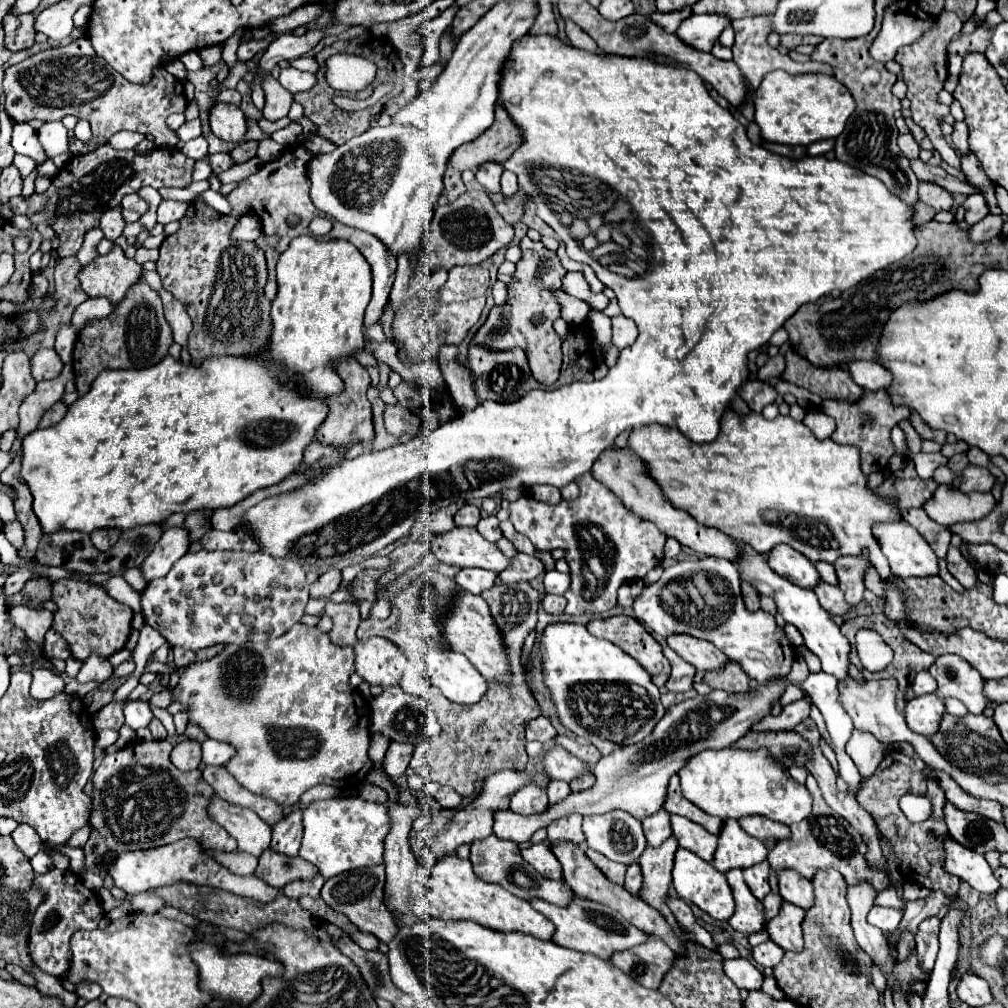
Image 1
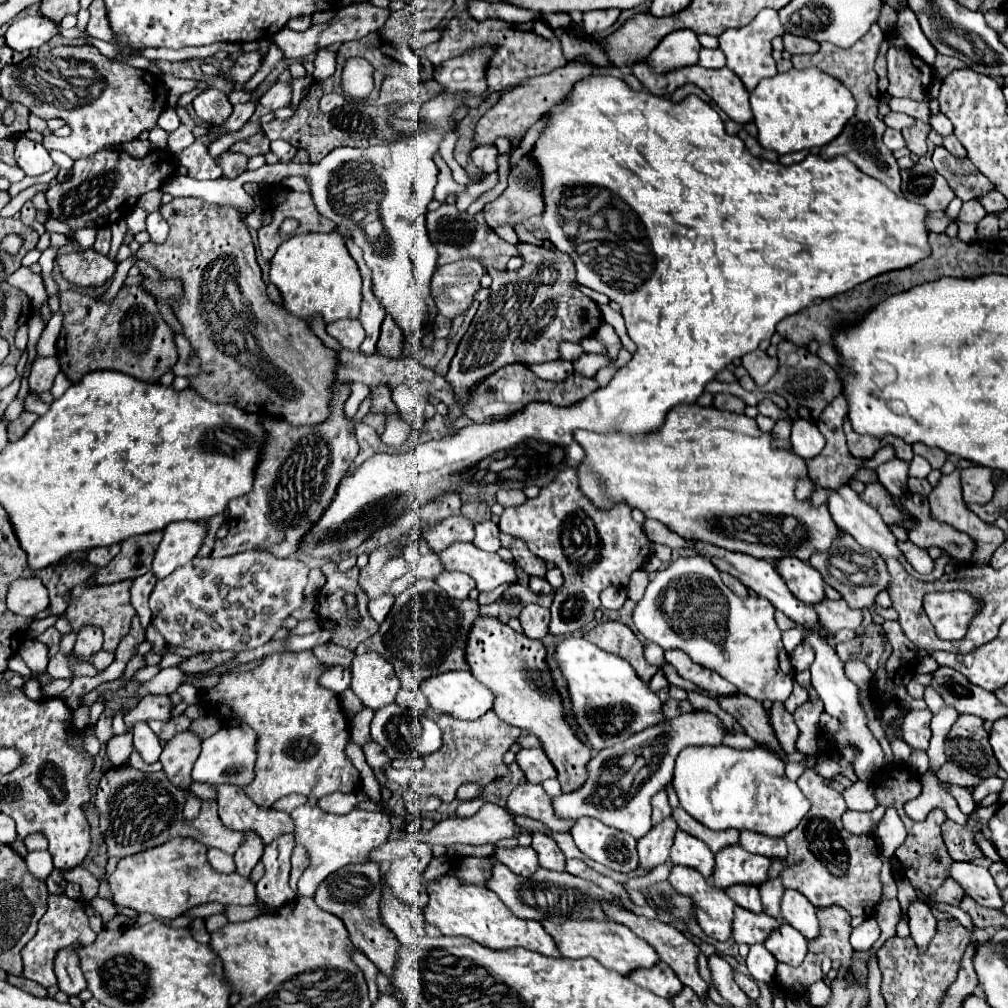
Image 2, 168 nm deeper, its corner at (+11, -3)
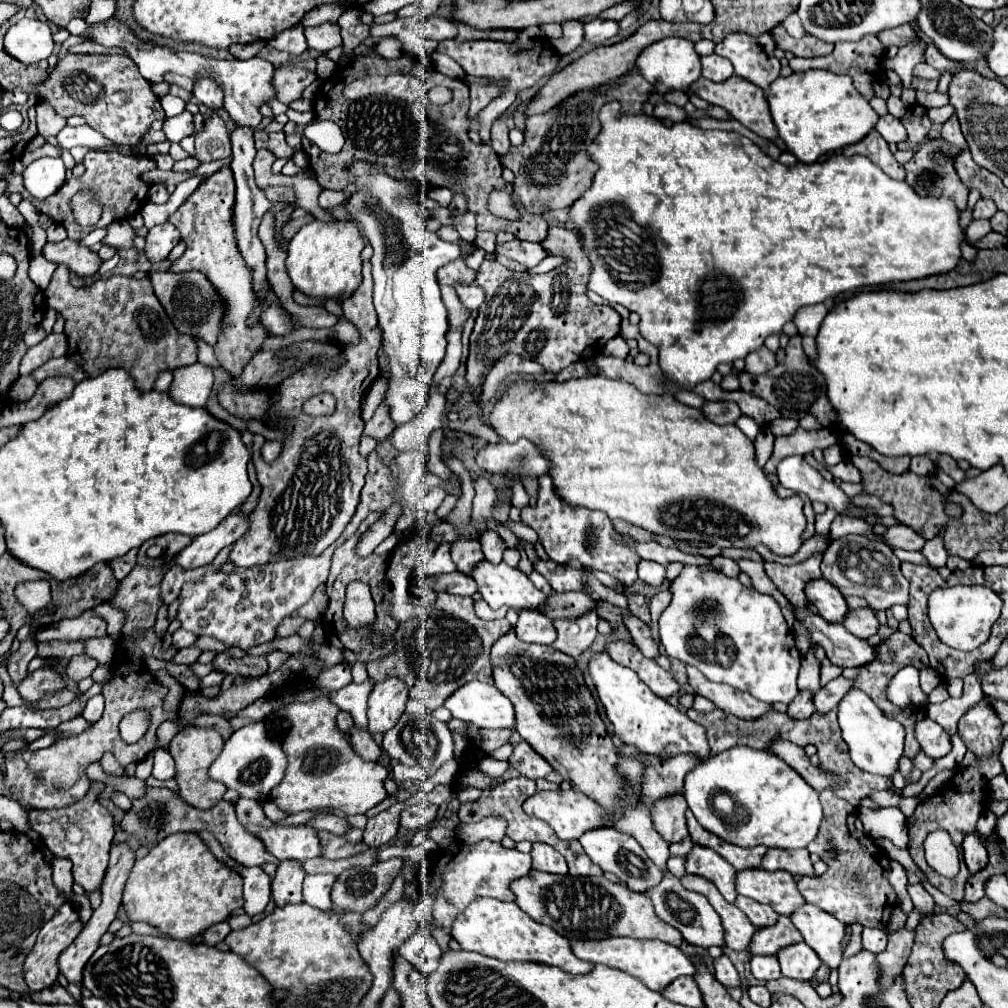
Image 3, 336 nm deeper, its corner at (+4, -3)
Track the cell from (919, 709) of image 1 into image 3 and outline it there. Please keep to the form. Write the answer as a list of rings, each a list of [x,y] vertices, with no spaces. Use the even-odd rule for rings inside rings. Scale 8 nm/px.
[[[924,718],[916,724],[916,738],[918,738],[922,750],[934,760],[946,756],[952,750],[950,734],[930,718]]]

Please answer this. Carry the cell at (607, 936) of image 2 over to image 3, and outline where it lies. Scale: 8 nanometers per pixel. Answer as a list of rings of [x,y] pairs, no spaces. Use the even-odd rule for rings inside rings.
[[[604,938],[604,940],[572,942],[572,952],[580,960],[624,970],[624,972],[640,978],[654,992],[662,992],[678,976],[696,974],[696,966],[680,950],[676,950],[674,946],[668,946],[664,942],[644,942],[644,940],[632,940],[632,938]]]

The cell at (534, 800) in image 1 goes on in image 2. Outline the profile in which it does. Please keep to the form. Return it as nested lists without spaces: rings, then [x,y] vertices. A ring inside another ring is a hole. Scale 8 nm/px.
[[[529,782],[513,788],[513,792],[507,798],[507,808],[513,814],[545,822],[553,832],[569,832],[569,828],[573,826],[573,822],[557,818],[551,806],[551,798],[545,794],[545,790]]]

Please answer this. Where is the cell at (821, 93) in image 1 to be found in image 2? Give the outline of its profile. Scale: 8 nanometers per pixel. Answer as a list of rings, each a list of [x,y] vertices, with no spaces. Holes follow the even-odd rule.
[[[807,68],[789,70],[785,74],[761,80],[751,92],[751,110],[761,146],[787,154],[829,144],[855,114],[855,100],[851,92],[841,86],[841,82],[821,70]]]

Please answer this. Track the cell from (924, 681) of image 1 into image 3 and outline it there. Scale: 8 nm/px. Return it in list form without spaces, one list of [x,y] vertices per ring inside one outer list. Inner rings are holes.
[[[932,668],[920,670],[920,686],[922,686],[922,690],[924,690],[926,694],[928,694],[932,688],[936,688],[940,682],[942,682],[940,676],[938,676]]]

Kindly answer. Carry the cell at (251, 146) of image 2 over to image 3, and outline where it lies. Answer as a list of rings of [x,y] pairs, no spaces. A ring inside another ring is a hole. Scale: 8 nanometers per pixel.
[[[274,132],[274,134],[268,134],[268,138],[264,140],[258,140],[256,148],[268,148],[276,154],[276,158],[288,158],[294,154],[294,150],[286,144],[284,140],[284,132]]]

